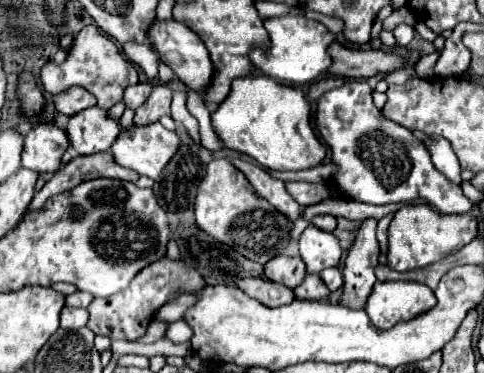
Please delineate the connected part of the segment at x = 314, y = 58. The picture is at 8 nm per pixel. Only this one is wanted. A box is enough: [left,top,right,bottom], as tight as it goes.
[249,16,333,84]

